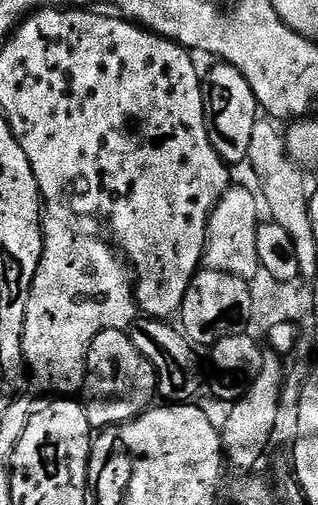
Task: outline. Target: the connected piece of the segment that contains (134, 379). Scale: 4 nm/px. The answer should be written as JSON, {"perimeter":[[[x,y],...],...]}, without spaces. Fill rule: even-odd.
{"perimeter":[[[105,330],[92,340],[86,353],[84,394],[90,397],[90,402],[85,403],[86,415],[95,431],[101,432],[108,426],[122,426],[145,414],[155,401],[157,389],[158,377],[152,364],[136,352],[136,344],[132,344],[127,331]]]}

